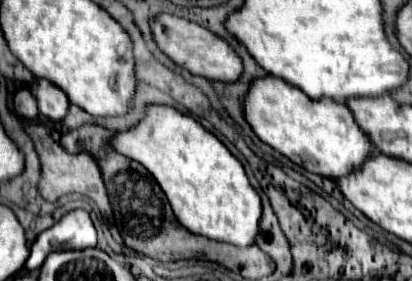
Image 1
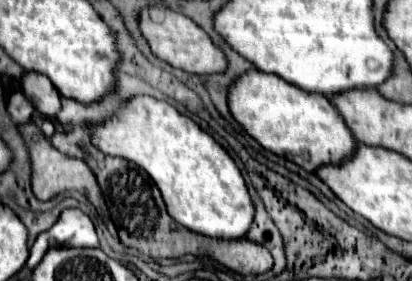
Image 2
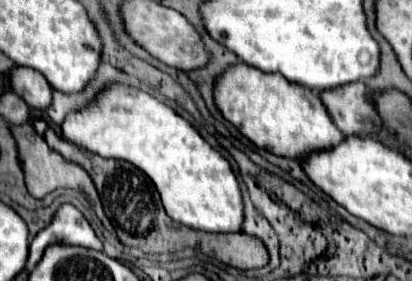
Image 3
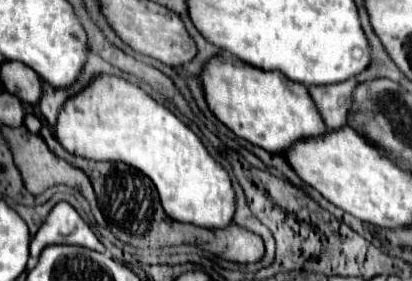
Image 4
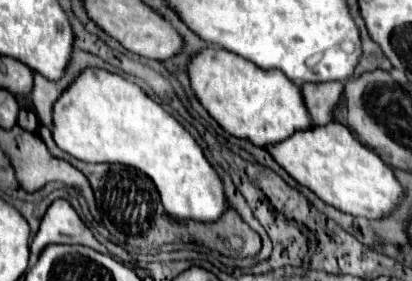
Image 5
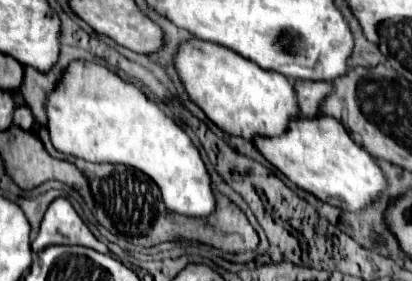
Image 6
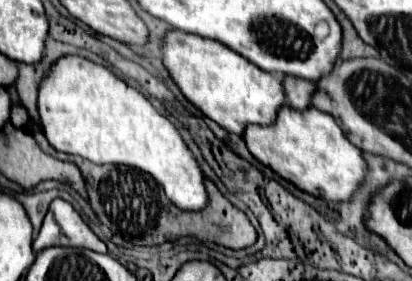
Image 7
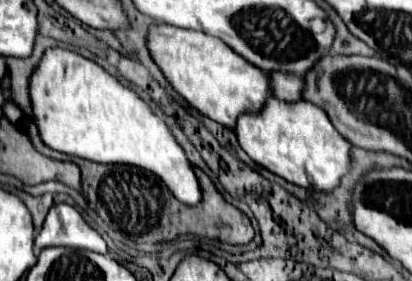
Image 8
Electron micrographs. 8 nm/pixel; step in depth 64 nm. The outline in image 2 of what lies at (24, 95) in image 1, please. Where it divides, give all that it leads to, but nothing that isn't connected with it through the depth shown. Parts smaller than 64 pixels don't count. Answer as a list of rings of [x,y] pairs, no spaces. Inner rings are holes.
[[[12,92],[6,100],[6,110],[12,116],[12,122],[16,122],[20,126],[20,124],[26,124],[30,120],[34,106],[30,104],[30,100],[22,92]]]

